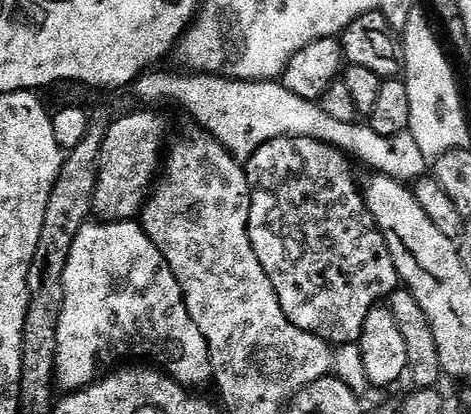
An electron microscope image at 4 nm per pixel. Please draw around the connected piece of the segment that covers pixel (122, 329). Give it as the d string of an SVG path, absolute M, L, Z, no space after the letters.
M112 219L106 220L104 223L97 223L101 225L93 225L94 223L86 223L82 229L79 231L77 238L74 241L74 246L71 247L71 255L70 259L67 260L67 267L66 270L63 273L63 294L66 296L65 299L63 299L63 311L62 311L62 317L59 319L58 323L58 351L57 351L57 363L56 363L56 384L58 386L61 385L63 388L65 388L65 391L76 391L79 389L85 388L87 385L93 384L94 381L98 380L99 374L102 371L108 370L110 367L108 365L113 365L116 363L116 361L121 361L124 359L124 357L146 357L146 362L152 363L154 366L160 367L164 372L168 373L170 377L174 377L175 380L180 382L181 385L184 385L186 387L197 387L193 385L201 385L206 380L207 382L212 378L213 375L213 364L209 361L209 348L207 347L207 339L203 337L203 331L199 331L199 327L195 325L195 319L191 317L191 311L187 307L187 303L185 302L185 293L181 290L179 287L179 283L175 279L175 275L171 271L171 267L167 263L167 259L163 259L163 255L159 251L159 247L155 247L155 243L151 243L151 239L149 236L145 234L145 230L141 228L140 224L136 220L131 221L114 221Z

